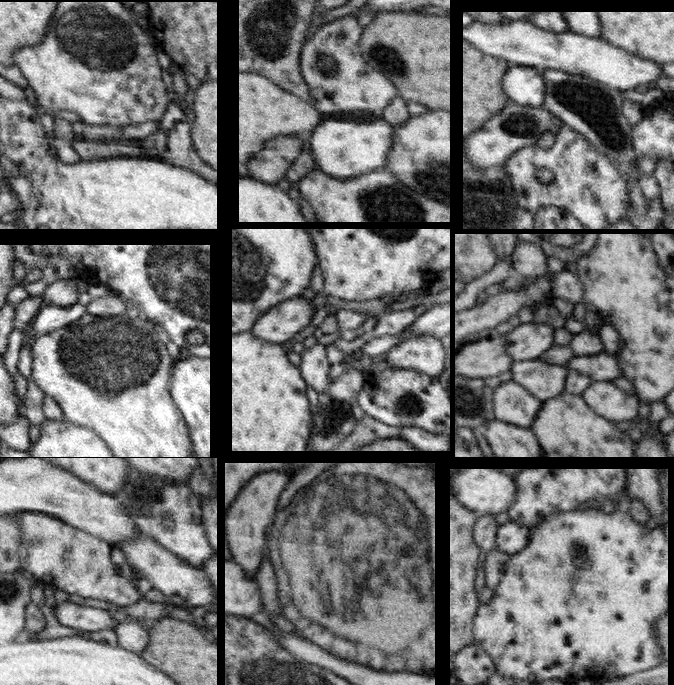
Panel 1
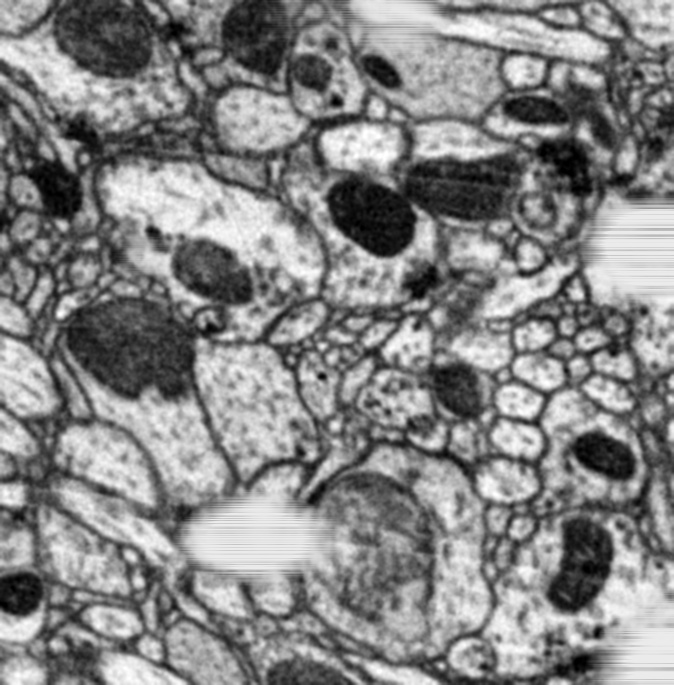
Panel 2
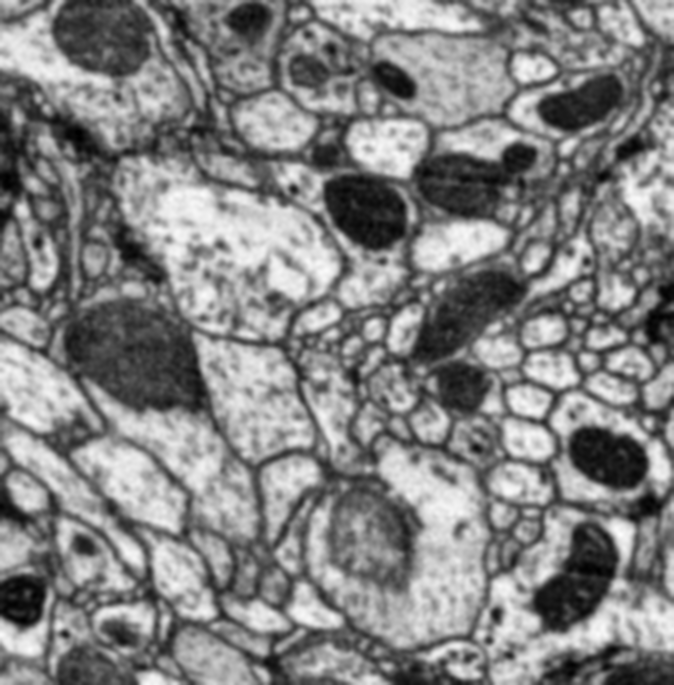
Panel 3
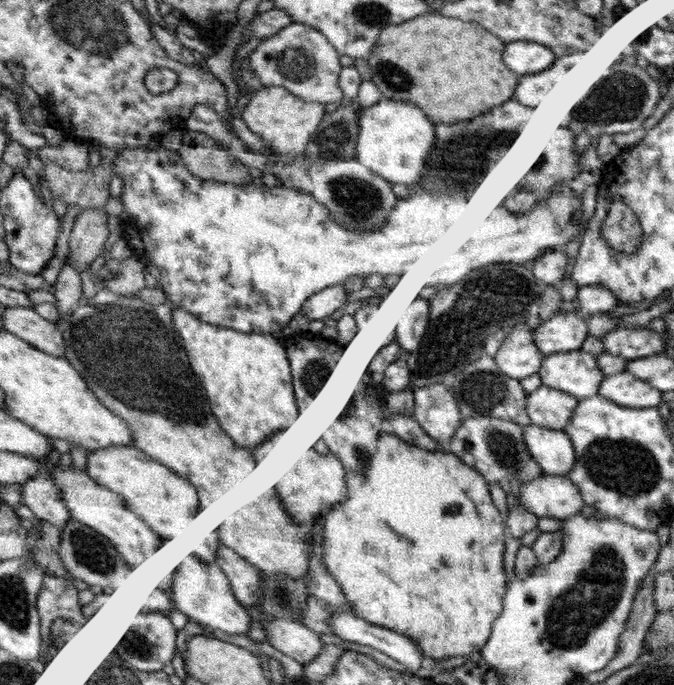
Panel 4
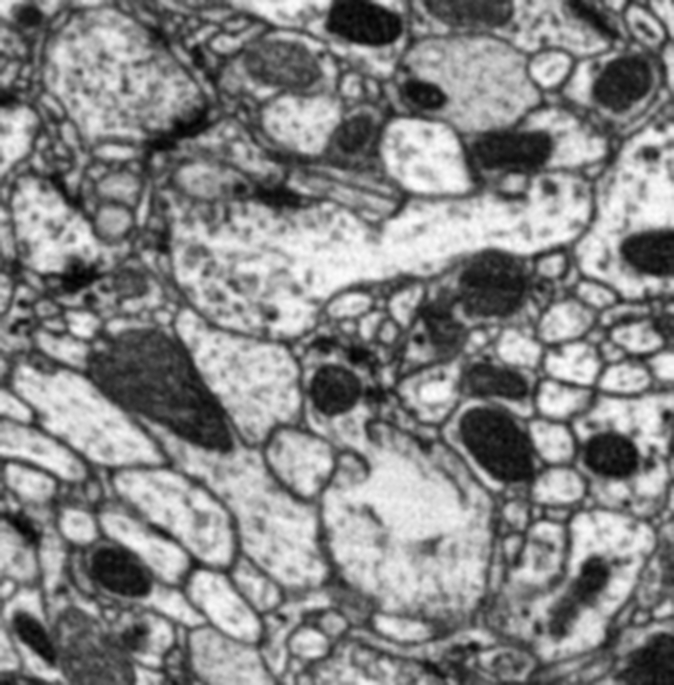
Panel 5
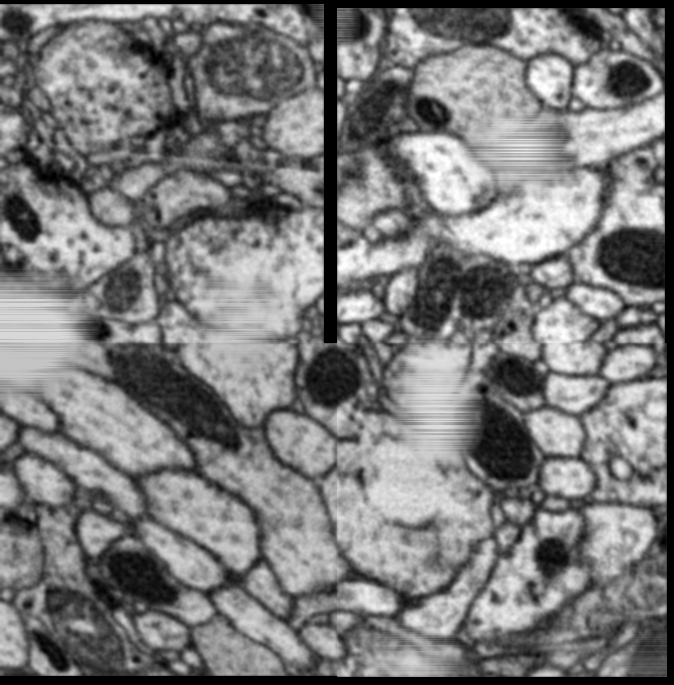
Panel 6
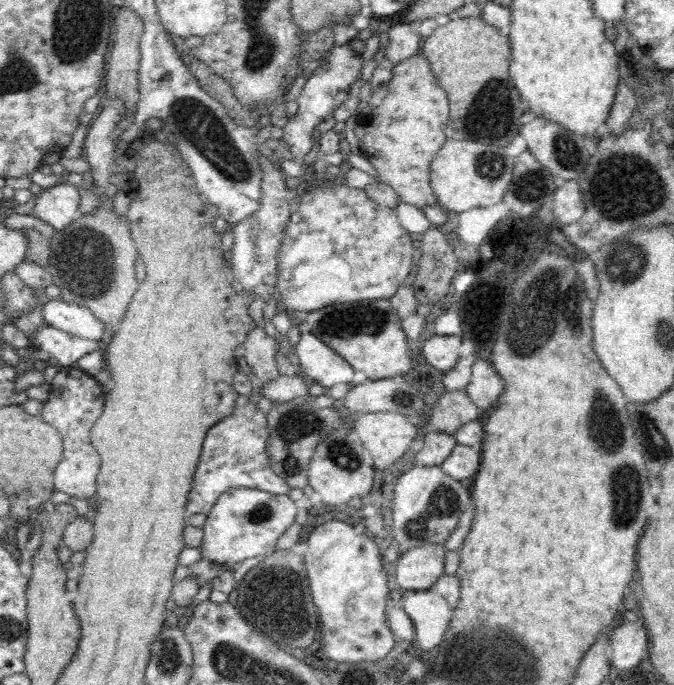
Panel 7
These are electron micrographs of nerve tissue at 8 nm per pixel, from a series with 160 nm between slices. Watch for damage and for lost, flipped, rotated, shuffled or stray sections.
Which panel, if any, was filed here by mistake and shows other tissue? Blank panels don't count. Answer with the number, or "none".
7

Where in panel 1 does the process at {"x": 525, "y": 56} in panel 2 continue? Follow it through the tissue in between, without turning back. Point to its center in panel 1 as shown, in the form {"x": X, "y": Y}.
{"x": 524, "y": 85}

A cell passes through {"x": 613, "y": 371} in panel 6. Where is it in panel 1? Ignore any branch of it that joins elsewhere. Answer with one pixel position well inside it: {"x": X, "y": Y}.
{"x": 606, "y": 400}

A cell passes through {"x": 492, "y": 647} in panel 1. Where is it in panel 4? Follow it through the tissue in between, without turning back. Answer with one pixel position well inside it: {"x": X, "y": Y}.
{"x": 565, "y": 620}

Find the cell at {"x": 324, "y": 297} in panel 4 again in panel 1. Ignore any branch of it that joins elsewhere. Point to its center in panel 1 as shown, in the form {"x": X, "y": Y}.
{"x": 279, "y": 324}

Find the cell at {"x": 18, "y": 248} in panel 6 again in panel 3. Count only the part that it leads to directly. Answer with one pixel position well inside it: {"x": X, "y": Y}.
{"x": 45, "y": 267}

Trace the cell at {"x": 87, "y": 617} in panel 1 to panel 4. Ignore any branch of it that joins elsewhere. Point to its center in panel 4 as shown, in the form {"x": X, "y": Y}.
{"x": 148, "y": 642}

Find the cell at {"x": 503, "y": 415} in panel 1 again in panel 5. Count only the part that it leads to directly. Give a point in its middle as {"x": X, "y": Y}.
{"x": 554, "y": 401}

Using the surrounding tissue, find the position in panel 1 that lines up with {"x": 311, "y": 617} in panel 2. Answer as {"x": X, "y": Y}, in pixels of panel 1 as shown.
{"x": 296, "y": 623}

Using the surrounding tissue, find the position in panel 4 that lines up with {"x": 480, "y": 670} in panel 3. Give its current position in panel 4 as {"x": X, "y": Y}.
{"x": 495, "y": 683}

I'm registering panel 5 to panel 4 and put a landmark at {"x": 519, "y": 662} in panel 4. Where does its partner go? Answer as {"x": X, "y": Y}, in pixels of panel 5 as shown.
{"x": 505, "y": 650}

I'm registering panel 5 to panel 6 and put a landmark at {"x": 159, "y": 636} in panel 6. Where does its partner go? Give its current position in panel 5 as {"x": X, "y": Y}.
{"x": 159, "y": 645}

